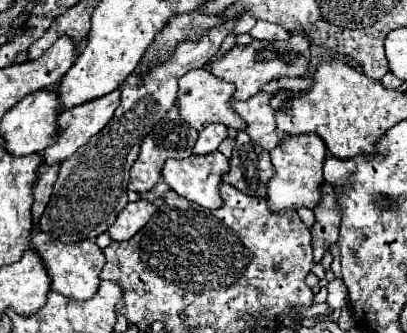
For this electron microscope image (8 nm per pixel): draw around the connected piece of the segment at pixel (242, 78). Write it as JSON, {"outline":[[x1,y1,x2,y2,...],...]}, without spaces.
{"outline":[[291,35,289,41,285,43,267,43,267,41,257,41,253,39,249,45,235,45,227,55,219,57,215,63,209,63,207,69,233,83,235,85,235,99,249,99,251,95,261,91,261,85,267,83,269,79,279,79,279,77,303,77,309,65,309,39,307,35]]}

